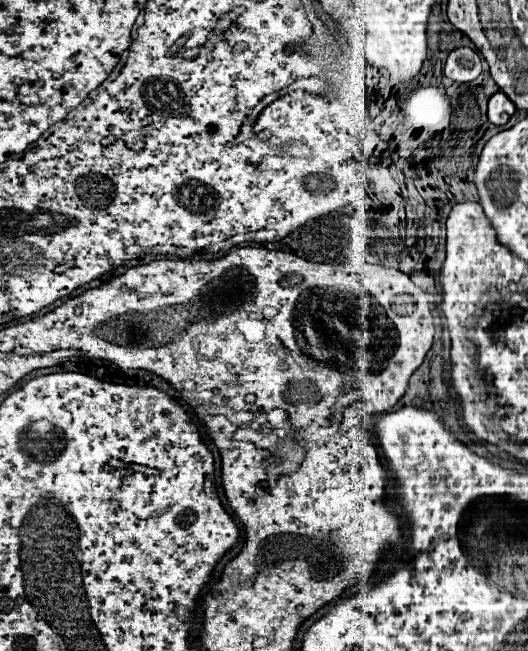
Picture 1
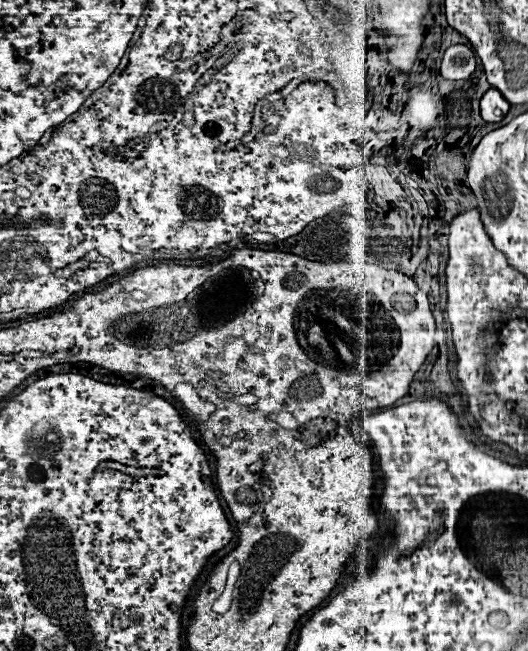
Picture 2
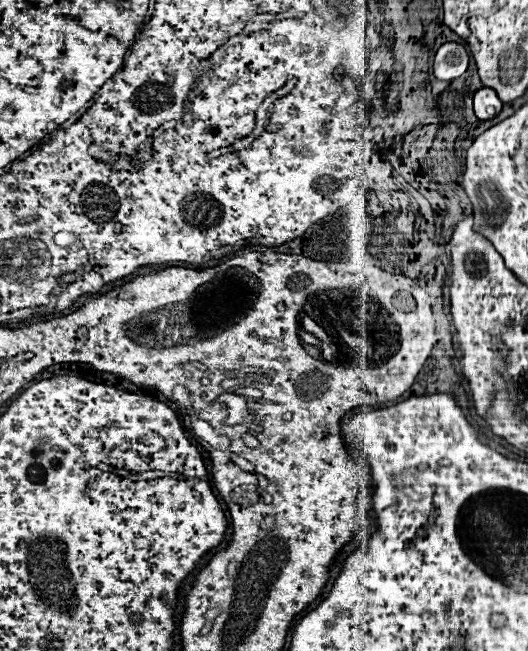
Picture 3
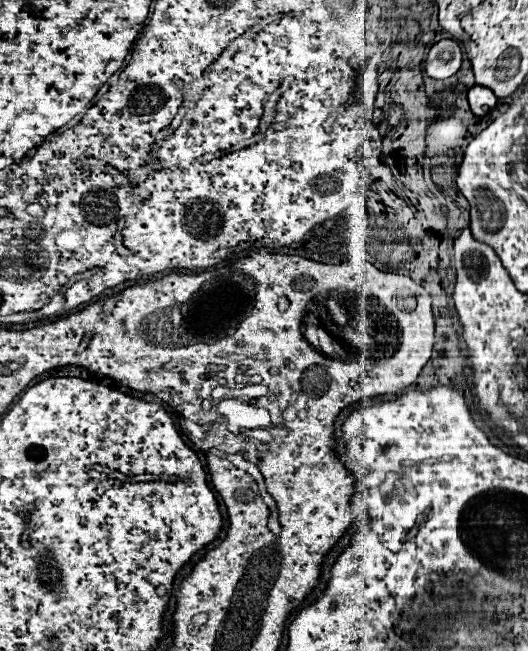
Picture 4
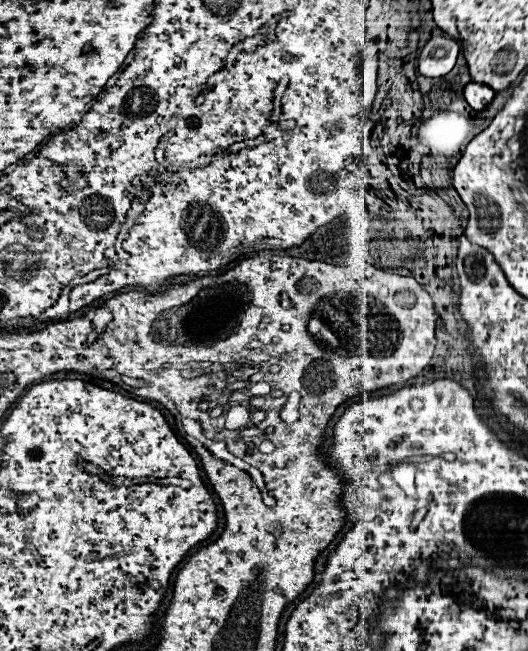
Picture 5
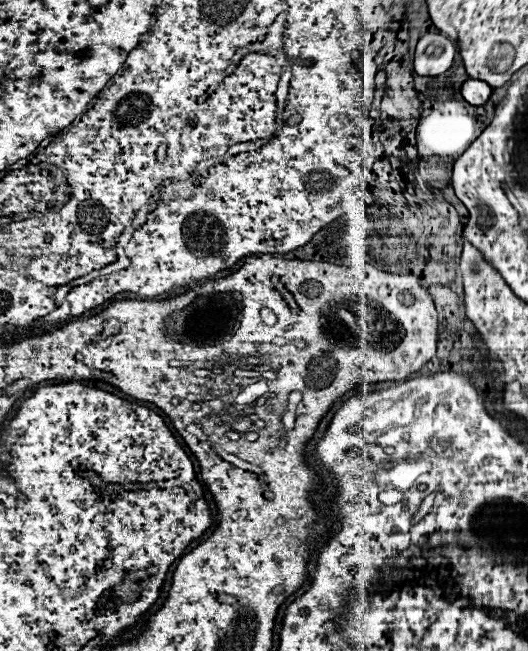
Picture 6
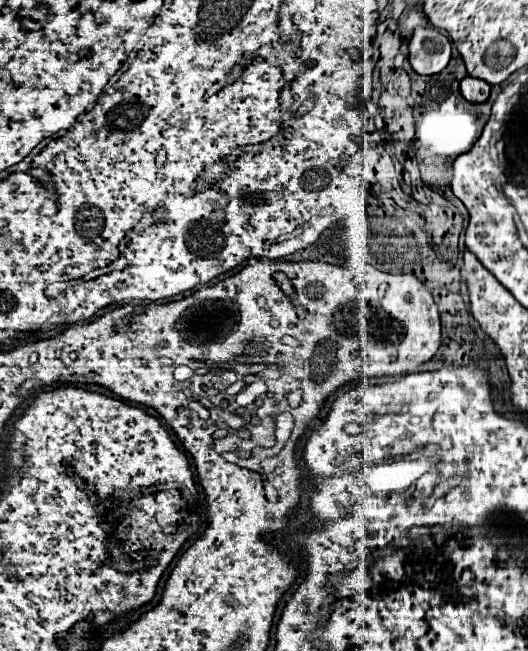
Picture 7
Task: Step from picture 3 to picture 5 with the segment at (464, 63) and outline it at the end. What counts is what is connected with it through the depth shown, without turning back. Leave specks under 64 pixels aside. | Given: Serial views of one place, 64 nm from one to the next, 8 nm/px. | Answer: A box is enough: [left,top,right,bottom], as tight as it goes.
[418,36,460,78]

